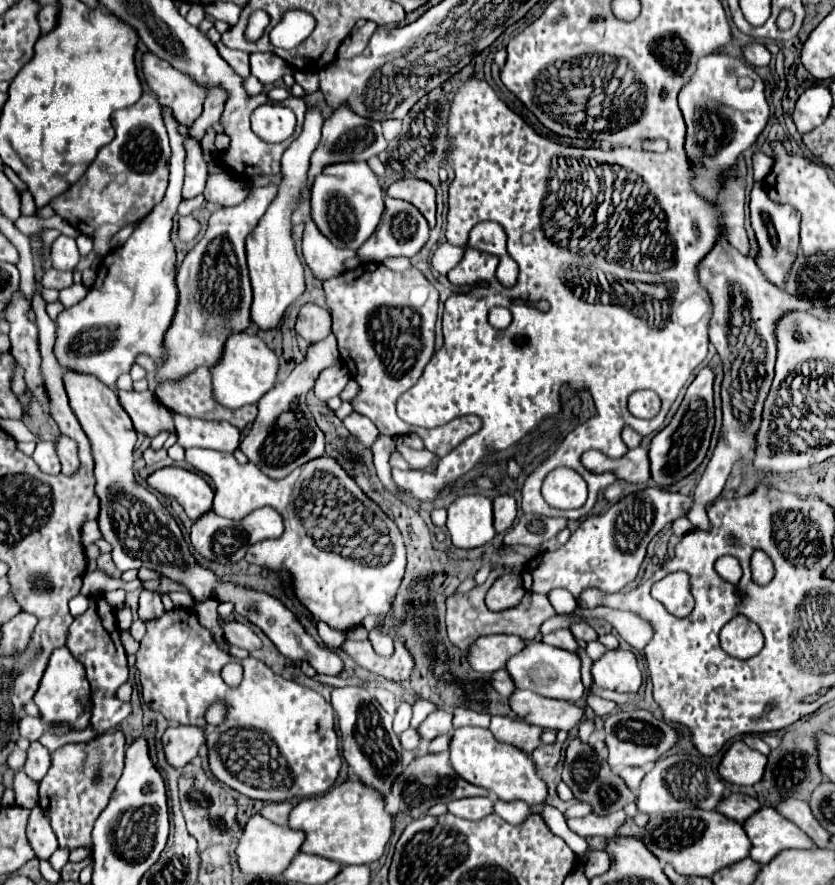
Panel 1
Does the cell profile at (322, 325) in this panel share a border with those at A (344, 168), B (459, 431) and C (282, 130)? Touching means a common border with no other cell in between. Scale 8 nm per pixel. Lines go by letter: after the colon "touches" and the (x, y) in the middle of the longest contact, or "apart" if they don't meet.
A: apart
B: touches (330, 318)
C: apart

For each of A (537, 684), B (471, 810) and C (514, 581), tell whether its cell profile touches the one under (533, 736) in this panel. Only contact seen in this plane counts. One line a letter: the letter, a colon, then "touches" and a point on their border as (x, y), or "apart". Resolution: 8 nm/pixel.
A: apart
B: apart
C: apart

